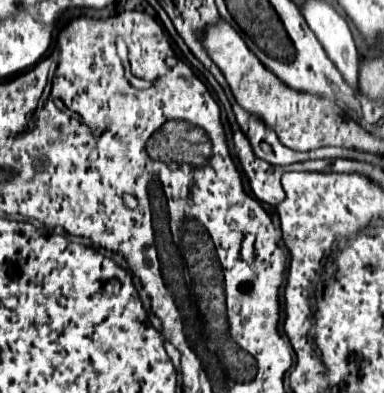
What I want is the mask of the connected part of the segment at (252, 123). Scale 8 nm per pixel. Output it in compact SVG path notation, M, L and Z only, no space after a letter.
M229 96L235 118L239 128L243 130L243 134L247 136L253 152L257 158L273 164L273 166L287 166L293 162L303 162L309 160L309 152L295 152L287 146L283 146L277 136L273 134L273 130L269 130L267 126L263 126L263 122L259 118L253 118L251 114L245 114L245 110L239 110L239 106L235 104L235 100Z

